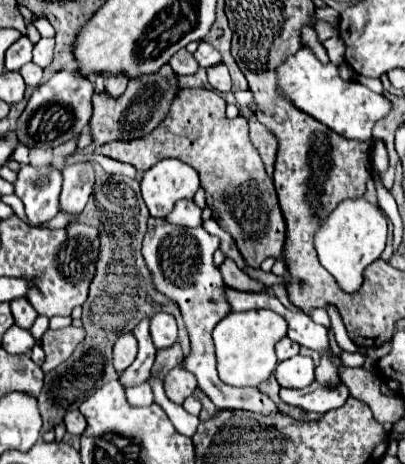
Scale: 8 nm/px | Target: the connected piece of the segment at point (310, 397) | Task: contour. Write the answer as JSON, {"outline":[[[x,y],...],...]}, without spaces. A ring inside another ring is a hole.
{"outline":[[[313,382],[311,386],[303,388],[303,390],[281,388],[279,396],[285,404],[297,406],[297,408],[307,410],[307,412],[325,414],[333,408],[339,408],[349,398],[349,390],[347,390],[347,386],[343,386],[343,388],[323,388],[319,382]]]}

